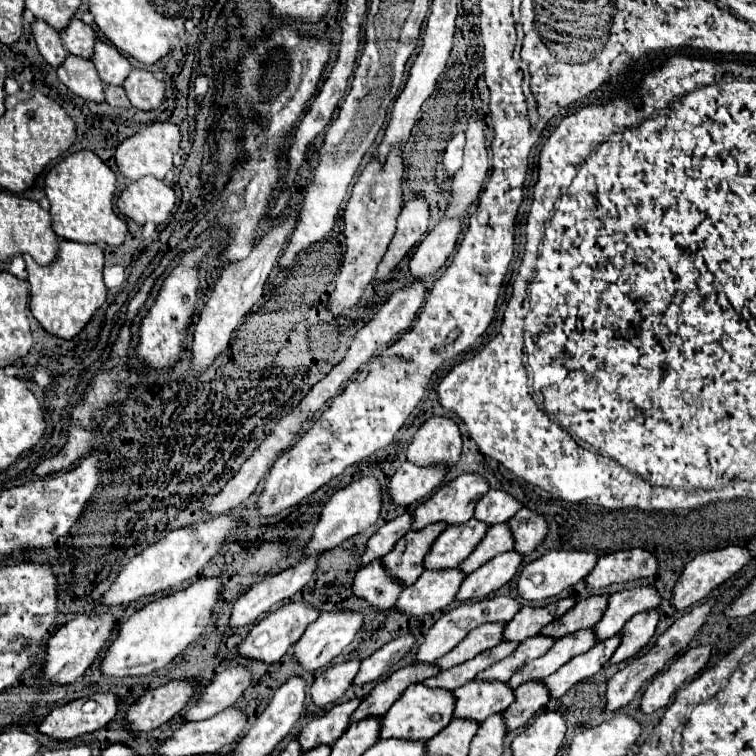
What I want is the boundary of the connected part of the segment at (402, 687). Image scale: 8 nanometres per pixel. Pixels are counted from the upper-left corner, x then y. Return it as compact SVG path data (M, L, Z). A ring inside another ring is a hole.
M415 662L407 668L393 672L387 680L379 682L373 688L373 692L361 702L361 706L351 716L351 724L359 722L367 716L383 716L393 706L393 702L407 690L407 686L411 686L415 682L423 682L429 676L437 676L439 672L441 672L439 666L427 664L427 662Z

